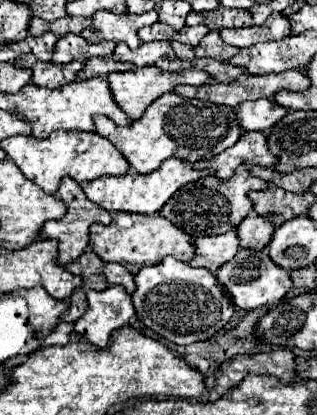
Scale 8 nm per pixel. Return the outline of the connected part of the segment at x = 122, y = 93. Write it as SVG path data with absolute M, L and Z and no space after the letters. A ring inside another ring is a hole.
M155 65L143 67L143 69L131 69L131 71L125 71L125 73L111 73L111 75L107 75L107 79L109 79L109 85L111 85L111 91L113 91L115 101L123 107L123 111L131 119L139 119L143 115L143 111L155 99L159 99L159 95L173 91L175 85L179 85L179 83L197 85L197 87L199 85L205 85L205 83L213 83L213 77L207 71L201 71L201 69L185 69L185 71L169 73L169 71L159 71Z

